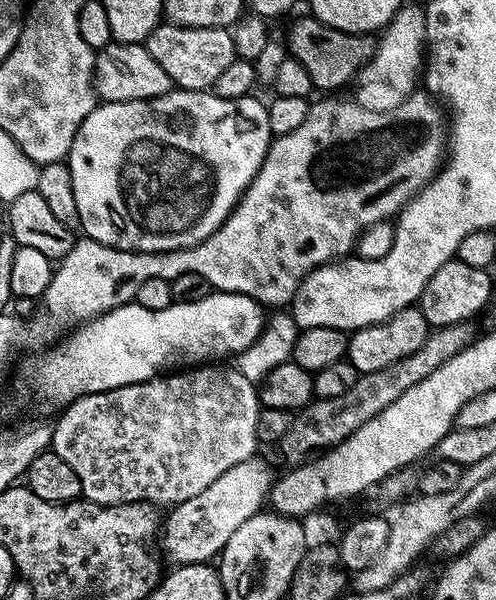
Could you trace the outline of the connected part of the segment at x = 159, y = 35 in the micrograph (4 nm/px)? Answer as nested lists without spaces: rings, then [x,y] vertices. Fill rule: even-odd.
[[[164,22],[157,30],[153,30],[145,47],[149,54],[153,54],[153,58],[157,58],[165,74],[169,74],[172,85],[189,92],[210,89],[217,82],[217,77],[225,71],[225,66],[237,58],[233,38],[225,28],[190,28]]]

